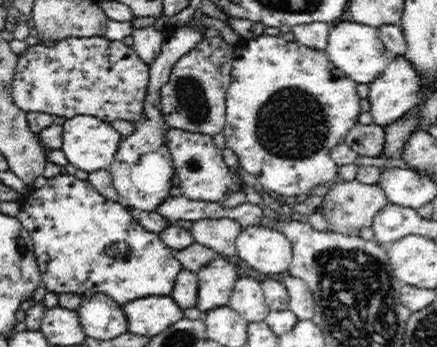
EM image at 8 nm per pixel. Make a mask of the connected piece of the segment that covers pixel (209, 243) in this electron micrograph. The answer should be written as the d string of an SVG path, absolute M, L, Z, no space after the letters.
M229 218L199 219L191 221L195 242L215 250L223 256L236 255L236 239L241 233L241 224Z

